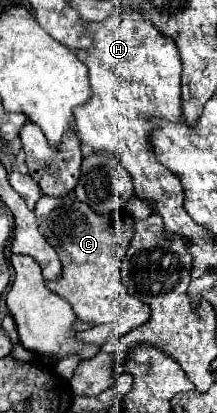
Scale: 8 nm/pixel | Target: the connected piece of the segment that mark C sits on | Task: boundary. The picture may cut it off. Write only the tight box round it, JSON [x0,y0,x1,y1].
[35,193,151,337]

